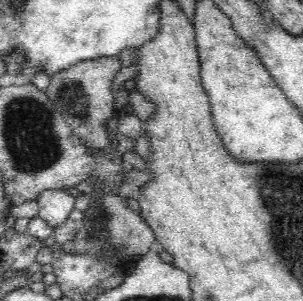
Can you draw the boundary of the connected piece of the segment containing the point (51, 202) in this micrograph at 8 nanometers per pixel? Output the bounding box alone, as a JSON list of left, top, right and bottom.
[37,190,76,230]

